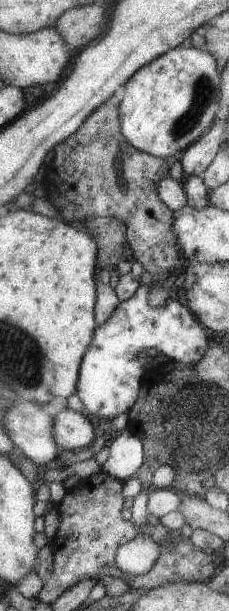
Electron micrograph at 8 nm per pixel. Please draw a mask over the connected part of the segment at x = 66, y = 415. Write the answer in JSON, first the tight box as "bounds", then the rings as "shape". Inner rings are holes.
{"bounds":[55,408,96,451],"shape":[[[66,408],[55,417],[55,437],[60,451],[86,449],[96,438],[88,418],[70,408]]]}

